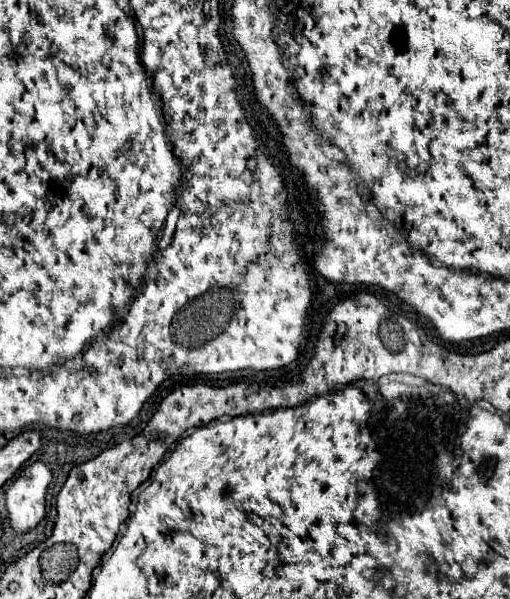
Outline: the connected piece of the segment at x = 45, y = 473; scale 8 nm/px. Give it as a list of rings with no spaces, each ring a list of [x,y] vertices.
[[[35,461],[7,489],[7,511],[15,531],[33,529],[45,515],[45,493],[51,483],[51,471],[45,463]]]

